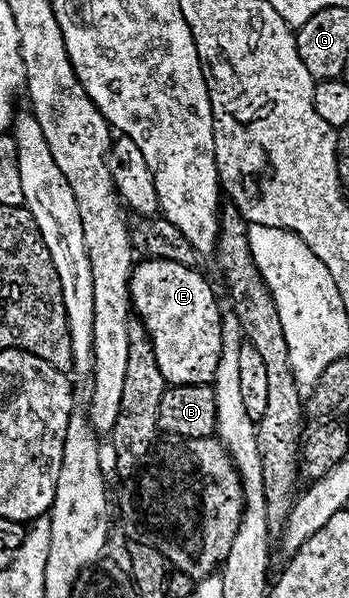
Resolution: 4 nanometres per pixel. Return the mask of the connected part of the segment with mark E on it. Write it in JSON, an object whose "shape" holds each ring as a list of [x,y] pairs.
{"shape":[[[148,256],[142,259],[134,265],[133,274],[129,277],[129,301],[132,313],[141,319],[151,336],[159,372],[163,372],[166,383],[174,386],[212,383],[221,351],[222,307],[217,306],[217,298],[208,280],[200,274],[200,269],[182,262]]]}

